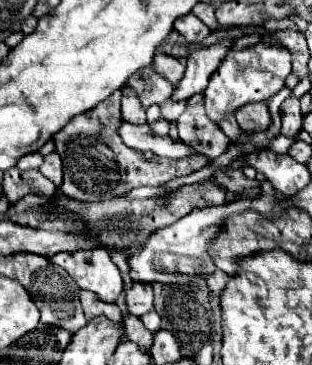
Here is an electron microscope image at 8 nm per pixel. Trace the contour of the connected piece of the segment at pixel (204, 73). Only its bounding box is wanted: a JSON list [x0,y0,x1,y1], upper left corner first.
[173,40,233,100]

